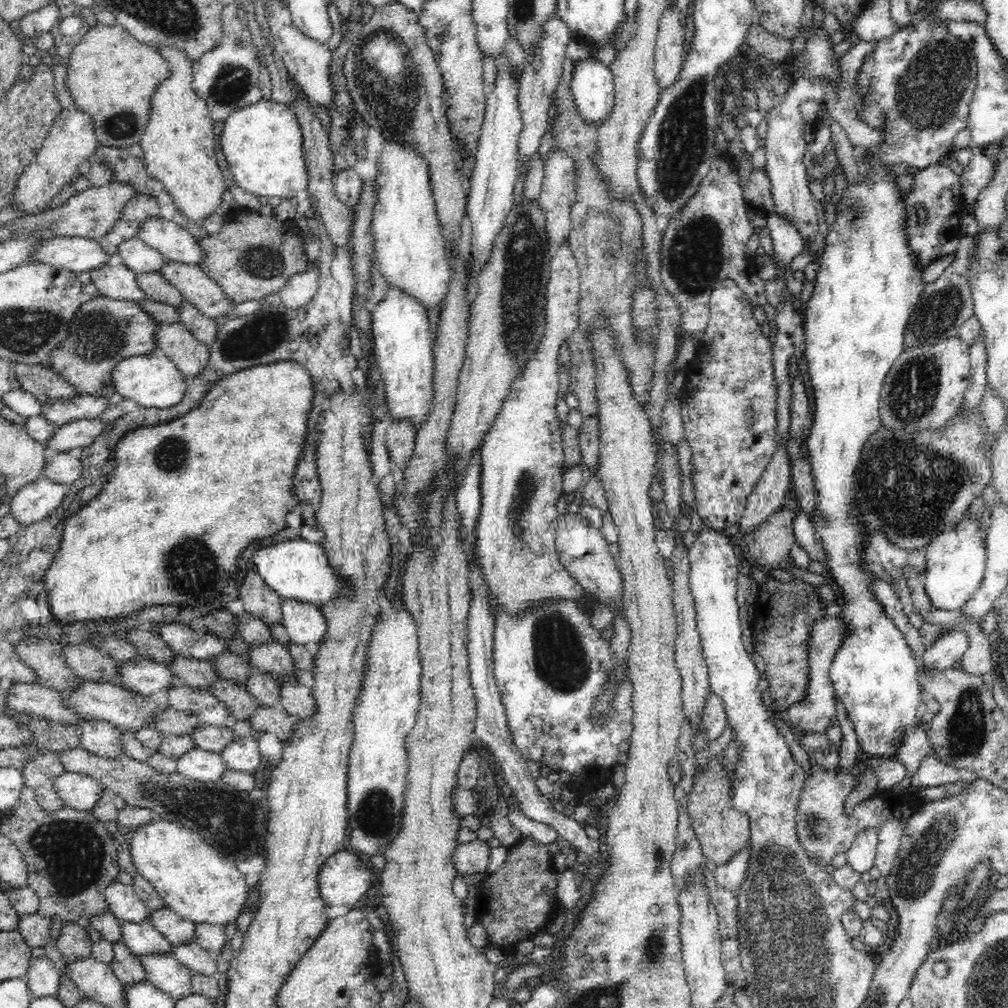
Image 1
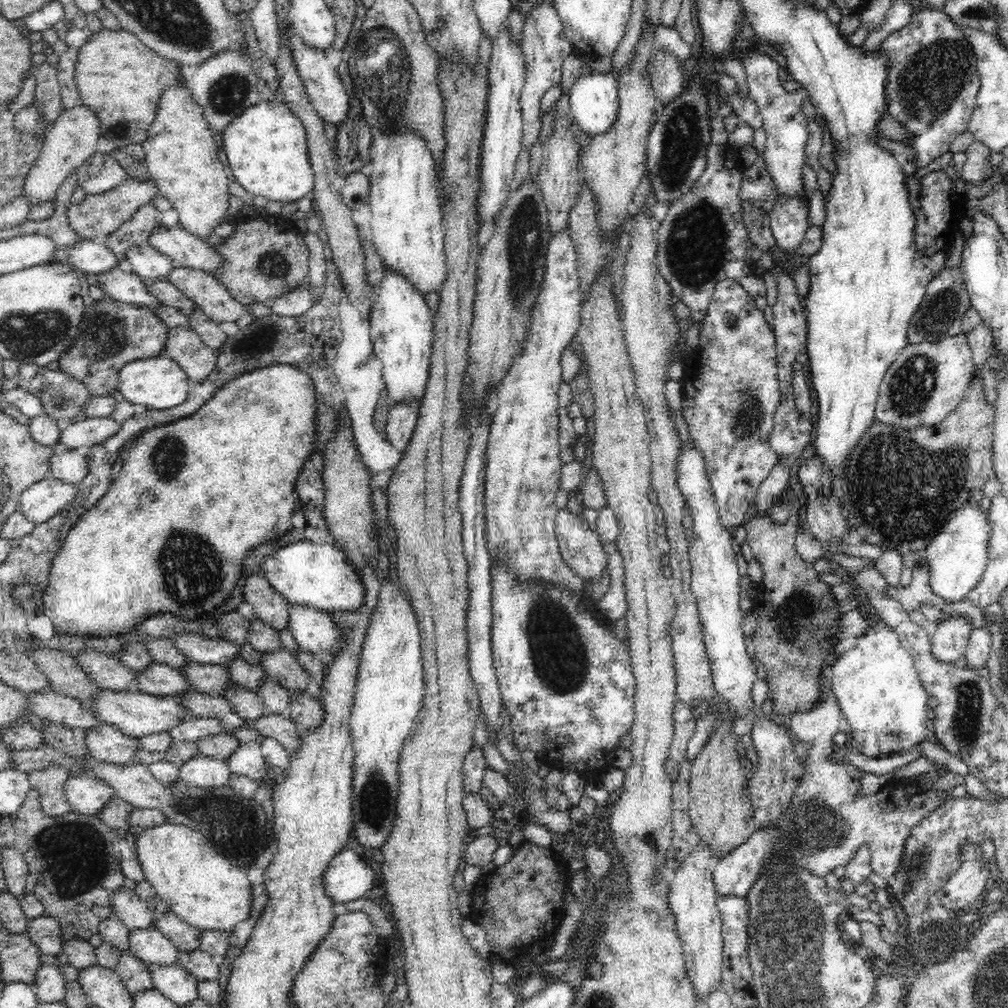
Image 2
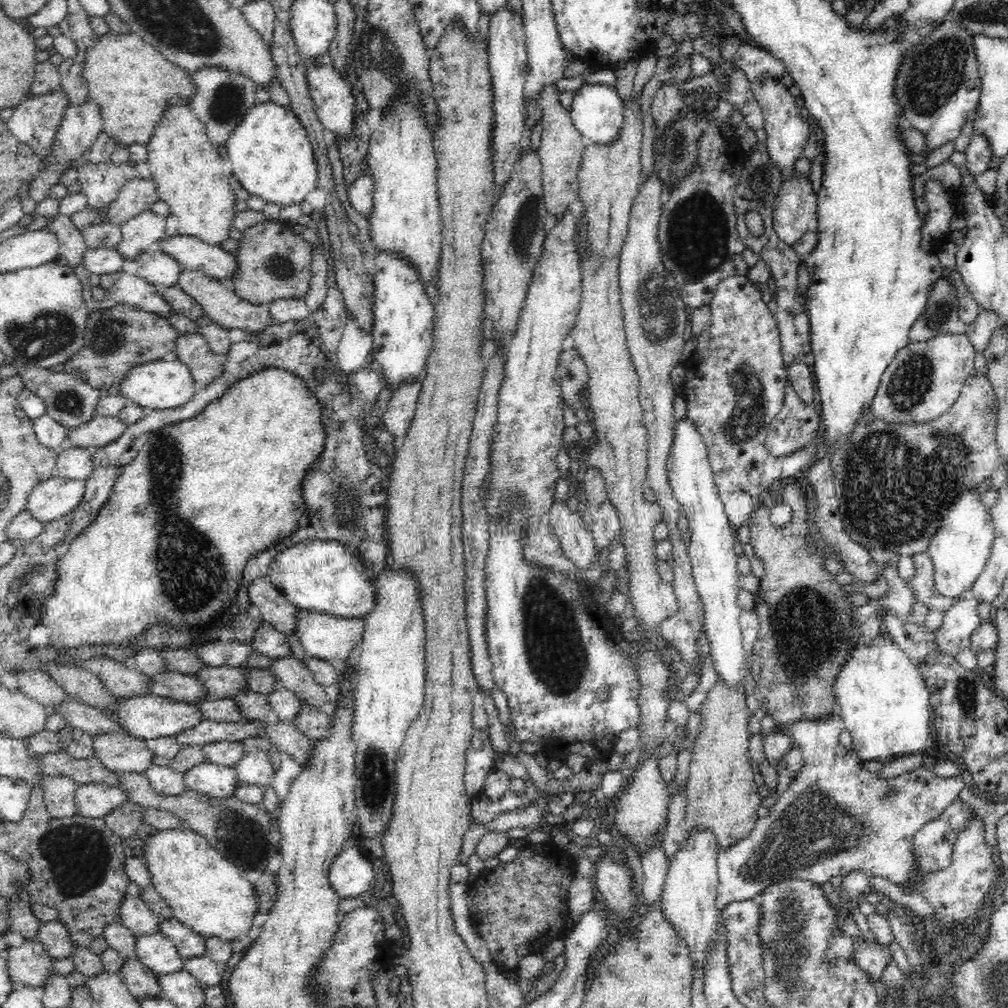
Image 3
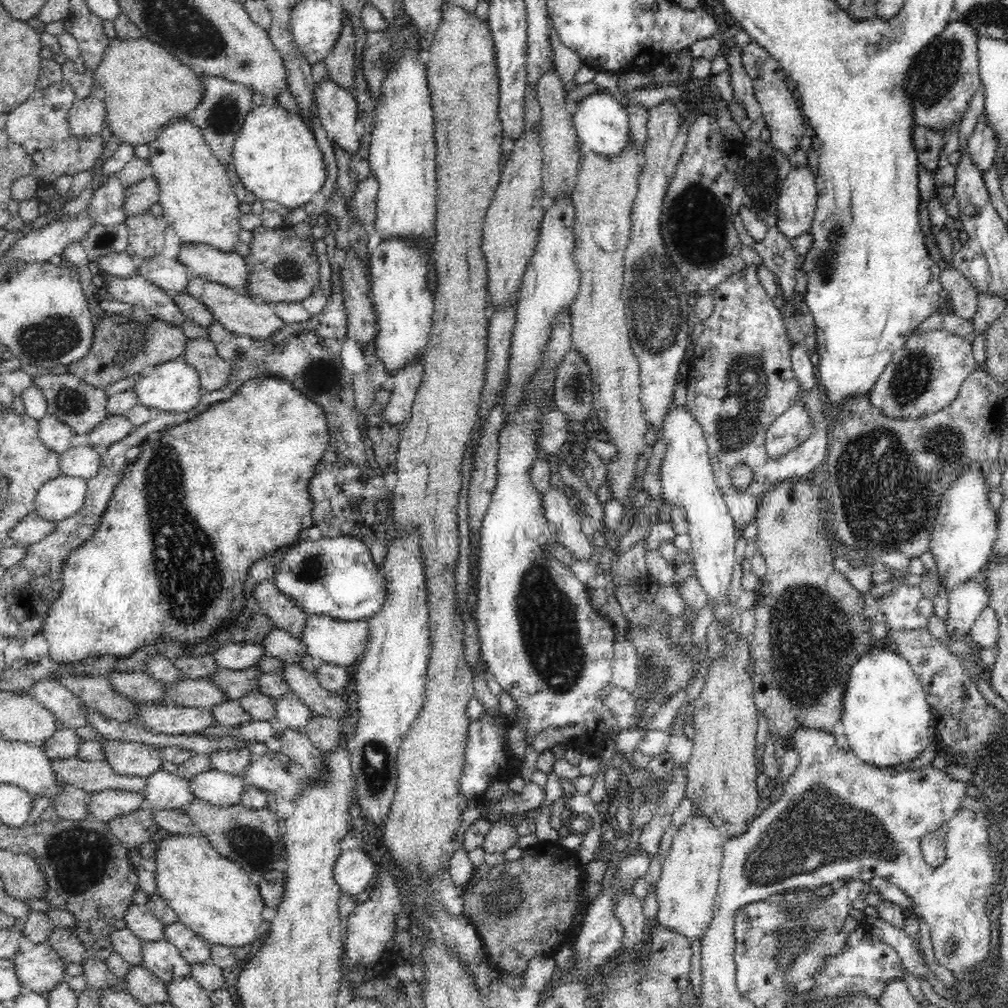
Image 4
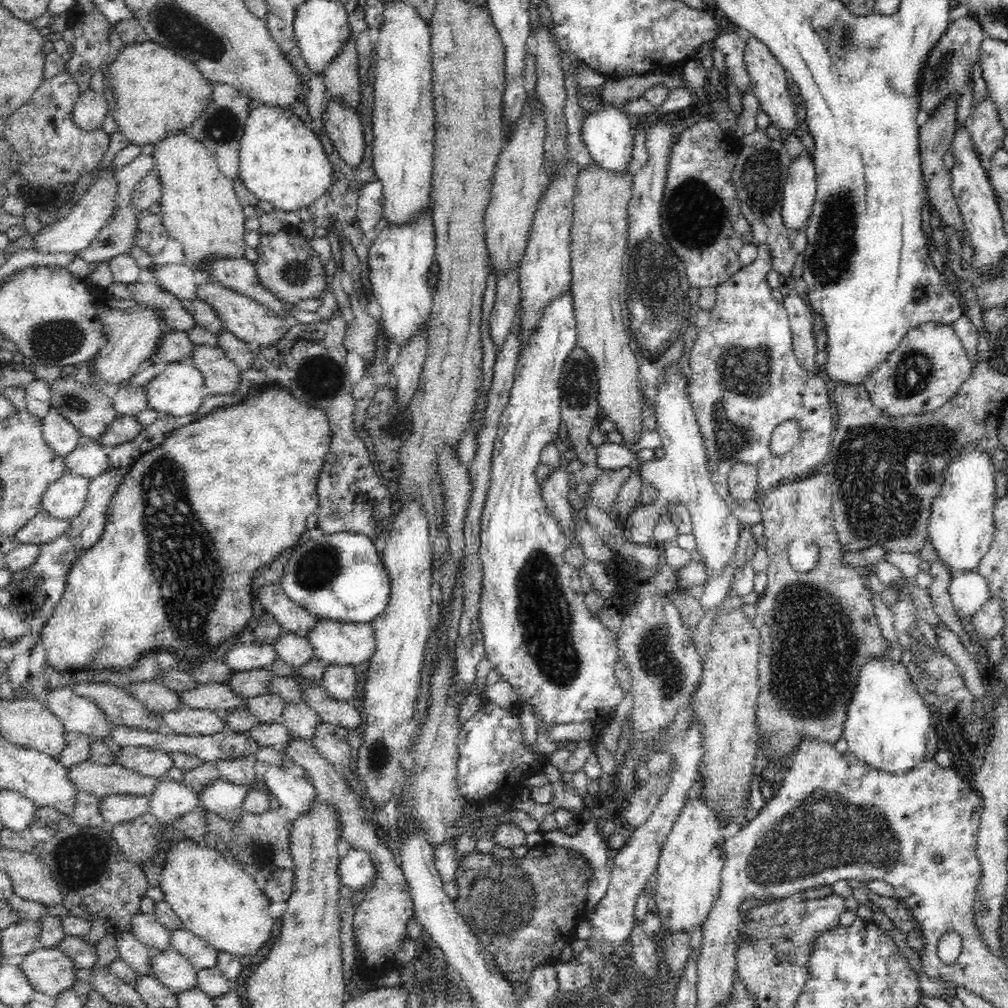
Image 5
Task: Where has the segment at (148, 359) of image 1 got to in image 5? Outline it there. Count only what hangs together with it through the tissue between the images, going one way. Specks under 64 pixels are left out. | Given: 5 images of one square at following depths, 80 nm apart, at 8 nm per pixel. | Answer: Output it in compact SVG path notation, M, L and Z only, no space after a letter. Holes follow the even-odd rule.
M192 357L167 363L147 386L150 408L172 416L188 416L200 410L208 395L204 376Z

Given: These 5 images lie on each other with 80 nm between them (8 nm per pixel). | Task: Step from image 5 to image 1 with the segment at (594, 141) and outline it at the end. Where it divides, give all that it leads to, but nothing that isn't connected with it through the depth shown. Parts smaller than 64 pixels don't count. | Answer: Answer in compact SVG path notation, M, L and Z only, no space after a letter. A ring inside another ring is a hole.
M594 54L572 64L571 96L583 124L601 126L614 106L614 75Z

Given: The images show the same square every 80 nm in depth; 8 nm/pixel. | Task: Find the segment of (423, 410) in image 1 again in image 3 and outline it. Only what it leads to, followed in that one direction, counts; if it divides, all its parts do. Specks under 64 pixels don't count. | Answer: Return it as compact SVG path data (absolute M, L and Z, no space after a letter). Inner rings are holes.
M393 250L380 252L376 258L376 304L373 307L372 358L381 365L382 378L394 391L406 378L426 377L426 360L433 342L434 306L432 306L421 272L411 260Z

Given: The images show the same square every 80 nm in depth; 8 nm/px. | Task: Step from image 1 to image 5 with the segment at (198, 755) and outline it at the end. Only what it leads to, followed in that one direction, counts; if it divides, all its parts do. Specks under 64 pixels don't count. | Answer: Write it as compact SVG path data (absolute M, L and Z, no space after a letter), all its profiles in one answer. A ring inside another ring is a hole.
M222 778L209 783L202 790L199 803L204 809L215 814L219 820L225 820L227 824L236 824L244 814L243 804L248 789Z

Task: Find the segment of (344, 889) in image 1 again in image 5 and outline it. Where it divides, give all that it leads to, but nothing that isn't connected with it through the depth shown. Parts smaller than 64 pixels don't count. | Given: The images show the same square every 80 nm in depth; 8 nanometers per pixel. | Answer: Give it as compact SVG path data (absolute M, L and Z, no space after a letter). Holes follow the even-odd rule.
M350 849L340 860L338 875L354 893L359 893L368 882L377 878L373 859L362 849Z

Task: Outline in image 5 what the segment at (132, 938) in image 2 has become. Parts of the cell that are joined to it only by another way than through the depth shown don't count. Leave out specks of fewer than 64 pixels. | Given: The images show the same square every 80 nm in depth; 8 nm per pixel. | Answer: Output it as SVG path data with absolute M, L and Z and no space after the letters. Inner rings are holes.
M176 949L152 952L153 976L175 993L197 987L197 970Z

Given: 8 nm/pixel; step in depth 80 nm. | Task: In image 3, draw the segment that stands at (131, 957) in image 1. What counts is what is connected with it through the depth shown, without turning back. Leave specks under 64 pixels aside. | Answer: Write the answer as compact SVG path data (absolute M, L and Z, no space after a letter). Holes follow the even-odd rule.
M138 958L125 959L118 973L131 995L139 1002L146 997L164 996L158 984L157 974Z

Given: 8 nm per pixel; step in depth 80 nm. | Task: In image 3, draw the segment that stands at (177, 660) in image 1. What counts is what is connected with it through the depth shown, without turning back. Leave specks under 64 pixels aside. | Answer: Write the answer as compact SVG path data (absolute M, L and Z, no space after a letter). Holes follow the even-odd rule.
M206 665L197 672L197 679L211 694L213 699L231 698L235 694L248 690L245 674L241 667Z

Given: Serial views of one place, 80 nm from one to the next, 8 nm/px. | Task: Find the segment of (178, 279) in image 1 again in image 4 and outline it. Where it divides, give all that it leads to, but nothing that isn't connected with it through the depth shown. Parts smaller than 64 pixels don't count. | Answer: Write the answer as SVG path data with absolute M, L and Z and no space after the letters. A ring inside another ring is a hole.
M192 274L192 278L188 280L188 293L208 308L216 323L222 324L226 330L236 335L245 334L256 341L265 341L286 326L286 323L276 316L273 303L257 302L248 295L236 293L216 282L208 282L200 276Z

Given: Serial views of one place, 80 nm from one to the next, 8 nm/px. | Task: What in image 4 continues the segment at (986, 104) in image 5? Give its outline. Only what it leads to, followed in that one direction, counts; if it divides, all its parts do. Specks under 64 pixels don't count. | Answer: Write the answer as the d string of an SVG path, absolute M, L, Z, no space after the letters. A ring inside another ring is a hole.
M982 112L968 139L967 150L970 158L980 170L985 172L995 164L996 148L998 148L996 133L993 126L985 120L985 114Z

